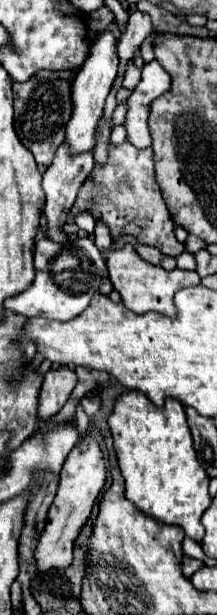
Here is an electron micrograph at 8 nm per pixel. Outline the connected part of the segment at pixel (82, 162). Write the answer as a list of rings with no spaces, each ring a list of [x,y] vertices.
[[[62,143],[56,151],[56,157],[52,161],[52,165],[46,169],[44,173],[44,179],[42,179],[42,189],[46,193],[46,205],[44,205],[44,215],[48,217],[48,239],[54,239],[58,243],[64,243],[66,241],[66,235],[62,231],[66,219],[68,219],[68,211],[72,207],[72,203],[76,201],[76,195],[78,195],[78,189],[80,185],[84,183],[84,179],[90,175],[94,167],[94,157],[92,157],[92,149],[86,151],[86,153],[72,153],[70,151],[70,145],[68,143]]]

